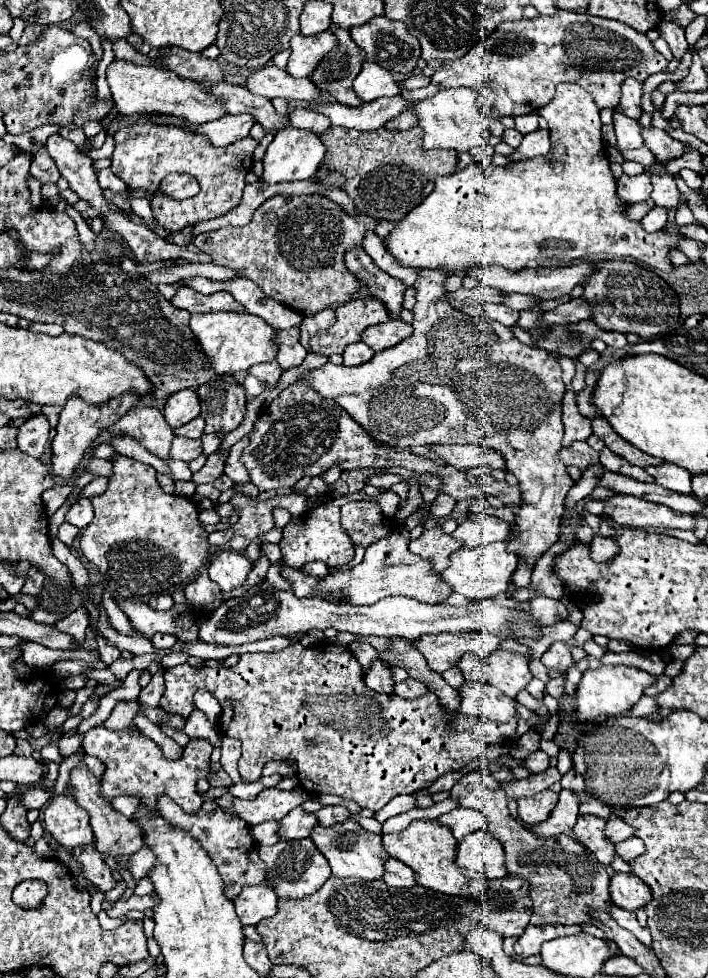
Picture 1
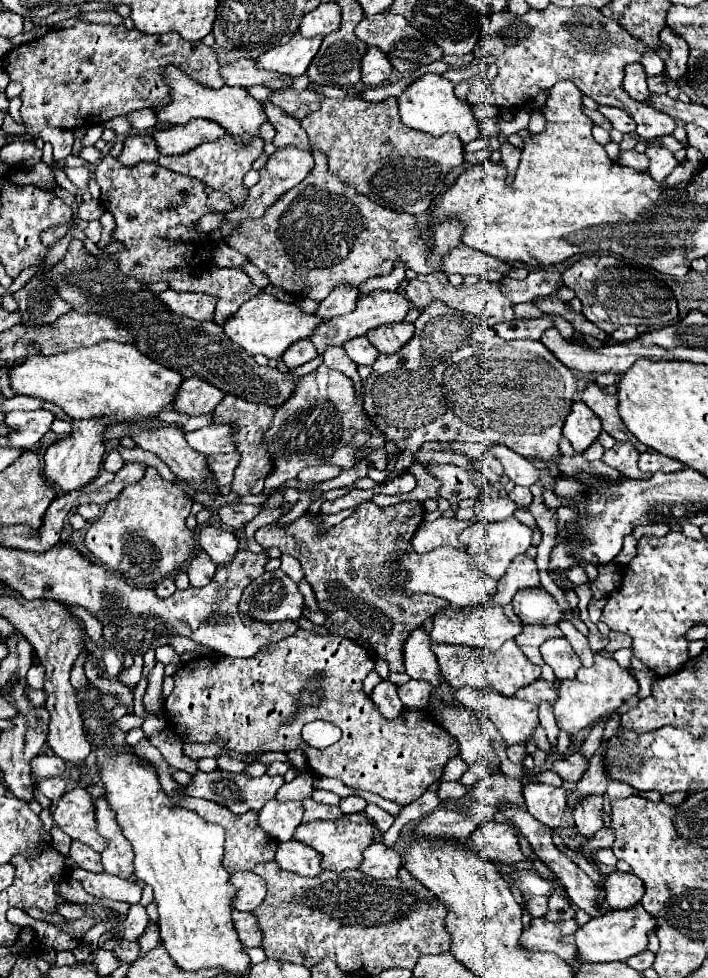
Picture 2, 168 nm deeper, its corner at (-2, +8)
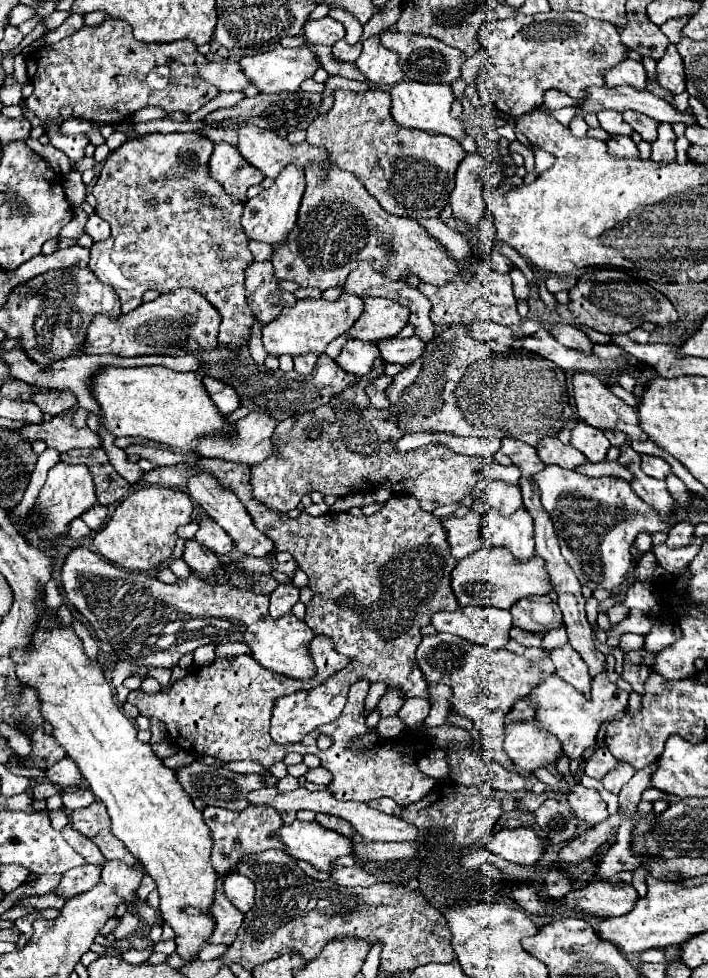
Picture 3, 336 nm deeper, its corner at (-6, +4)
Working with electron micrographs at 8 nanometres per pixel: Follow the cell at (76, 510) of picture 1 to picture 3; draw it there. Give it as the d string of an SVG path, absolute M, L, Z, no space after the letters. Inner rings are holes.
M95 505L95 507L91 507L89 511L85 511L85 513L81 515L81 519L91 527L91 531L101 529L105 517L107 517L107 507L103 507L103 505Z

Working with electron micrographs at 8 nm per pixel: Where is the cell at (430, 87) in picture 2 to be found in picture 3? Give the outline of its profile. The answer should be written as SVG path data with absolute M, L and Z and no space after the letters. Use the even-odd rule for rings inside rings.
M399 81L391 89L391 115L393 119L407 129L421 129L427 133L443 133L453 139L463 139L467 137L463 125L459 119L451 115L451 101L453 101L453 91L449 85L443 83L419 83L419 81Z

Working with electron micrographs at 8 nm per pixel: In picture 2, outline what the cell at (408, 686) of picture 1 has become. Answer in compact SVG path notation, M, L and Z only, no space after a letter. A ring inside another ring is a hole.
M411 679L409 683L399 687L399 697L401 697L405 709L427 711L429 709L429 695L431 695L431 685L427 681Z

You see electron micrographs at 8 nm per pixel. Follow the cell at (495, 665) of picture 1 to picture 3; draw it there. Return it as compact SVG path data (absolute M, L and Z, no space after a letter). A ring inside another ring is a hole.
M437 633L431 637L423 637L421 645L417 647L417 663L431 683L445 683L453 689L453 709L469 717L479 731L483 731L483 747L489 759L497 763L507 763L509 757L503 753L503 725L505 715L513 707L517 699L523 699L529 695L533 687L537 687L545 677L553 675L553 663L547 657L545 661L525 661L525 657L519 657L507 649L487 649L475 643L469 643L457 635L451 633Z

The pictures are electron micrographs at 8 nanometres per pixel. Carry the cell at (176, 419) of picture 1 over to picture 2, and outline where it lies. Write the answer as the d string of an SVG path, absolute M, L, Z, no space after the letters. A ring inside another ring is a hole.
M193 377L181 383L173 409L187 415L205 415L205 413L213 413L217 403L223 397L225 393L219 391L217 387L213 387L211 383L205 383L203 379Z

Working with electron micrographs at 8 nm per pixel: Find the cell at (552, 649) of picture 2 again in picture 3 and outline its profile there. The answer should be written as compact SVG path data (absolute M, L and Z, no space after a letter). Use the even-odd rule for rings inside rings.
M563 645L563 647L553 649L551 661L555 665L555 675L559 675L563 681L571 683L583 695L589 695L591 677L587 673L585 661L581 659L581 655L571 645Z

